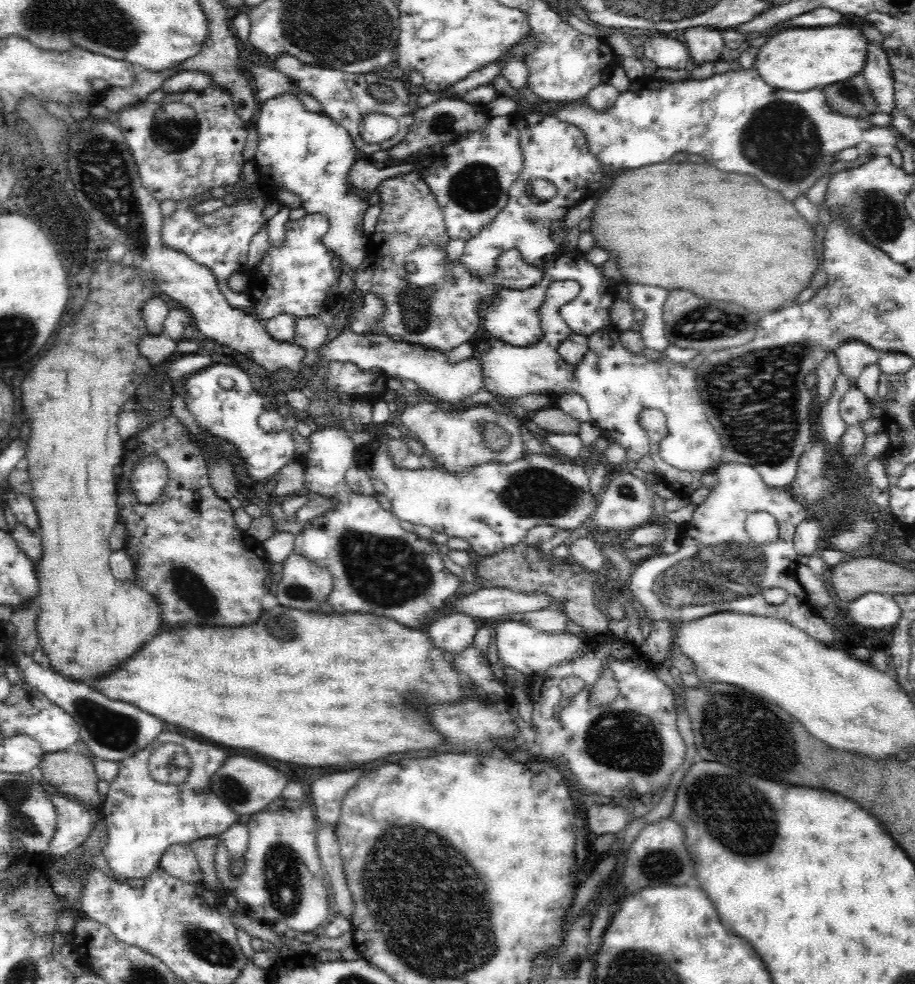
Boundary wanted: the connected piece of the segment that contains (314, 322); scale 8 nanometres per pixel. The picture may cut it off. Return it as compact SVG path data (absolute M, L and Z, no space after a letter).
M316 316L298 317L294 343L302 345L306 354L301 361L303 368L312 368L319 361L317 350L328 341L328 327Z

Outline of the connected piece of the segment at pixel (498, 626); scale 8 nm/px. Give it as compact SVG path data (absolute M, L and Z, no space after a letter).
M510 618L496 622L493 627L494 648L496 648L496 656L498 656L503 668L514 668L516 672L522 672L522 674L531 677L549 666L577 657L584 646L584 639L574 637L574 635L566 635L566 631L558 632L558 634L546 634L537 628L523 624L521 621L510 620Z

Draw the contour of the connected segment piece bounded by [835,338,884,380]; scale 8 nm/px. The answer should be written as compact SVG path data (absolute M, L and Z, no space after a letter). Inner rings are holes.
M849 338L838 343L835 353L840 372L844 372L856 380L869 364L877 362L877 358L881 357L884 351L874 348L860 339Z

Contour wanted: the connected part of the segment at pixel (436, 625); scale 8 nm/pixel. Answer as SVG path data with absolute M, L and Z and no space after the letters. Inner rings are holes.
M451 615L431 623L426 633L432 646L451 656L471 646L479 625L468 616Z

